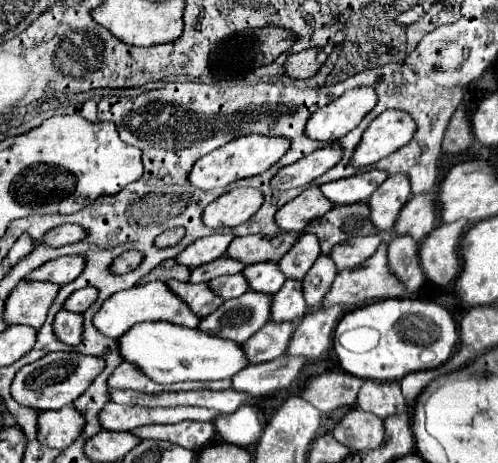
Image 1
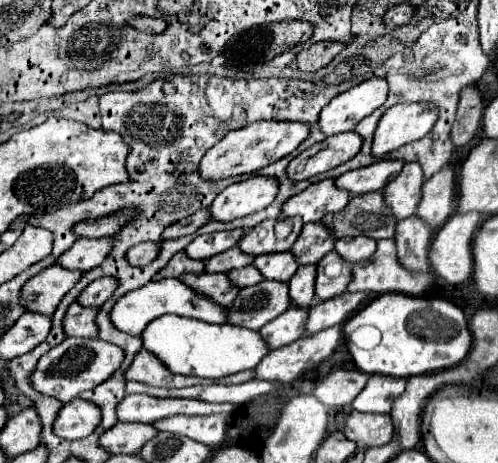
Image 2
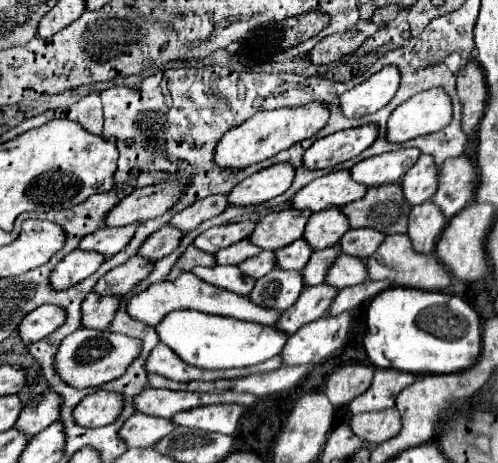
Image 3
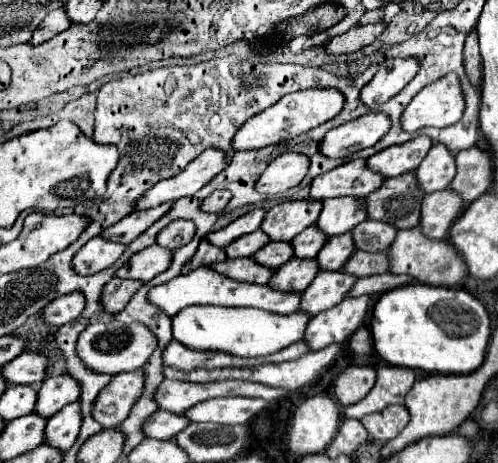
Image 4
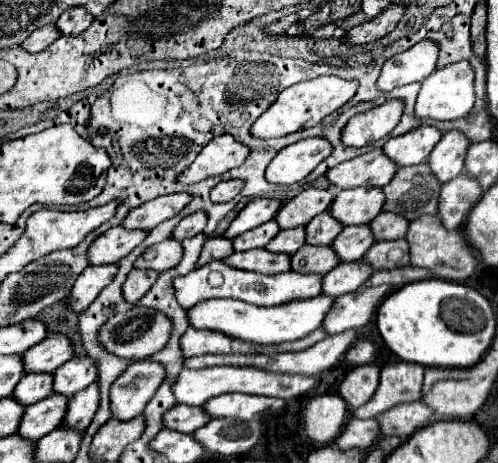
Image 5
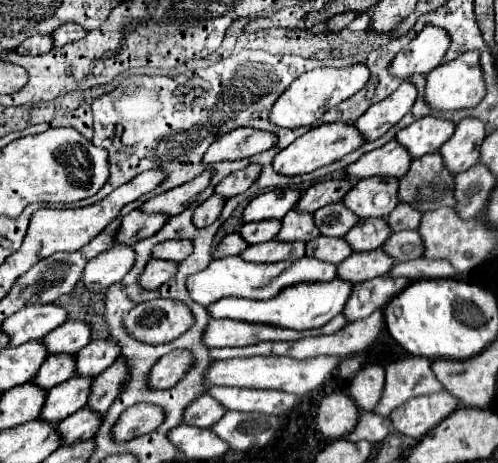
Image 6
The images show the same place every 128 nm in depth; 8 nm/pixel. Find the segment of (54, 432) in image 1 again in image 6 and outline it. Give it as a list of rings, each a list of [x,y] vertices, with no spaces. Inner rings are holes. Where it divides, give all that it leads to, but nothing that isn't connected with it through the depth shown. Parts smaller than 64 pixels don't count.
[[[174,350],[174,352],[162,356],[148,372],[148,388],[152,388],[152,390],[172,388],[184,376],[184,372],[190,368],[190,364],[192,364],[192,354],[188,350],[186,352]]]

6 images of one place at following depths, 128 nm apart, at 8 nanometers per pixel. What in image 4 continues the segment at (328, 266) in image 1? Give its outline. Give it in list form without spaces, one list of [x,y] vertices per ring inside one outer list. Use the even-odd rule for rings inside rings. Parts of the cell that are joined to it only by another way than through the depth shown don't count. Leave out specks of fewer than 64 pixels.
[[[356,250],[344,264],[342,272],[350,272],[356,278],[364,278],[364,276],[372,276],[372,274],[382,274],[388,270],[388,260],[384,252],[376,252],[376,254],[368,254],[362,250]]]

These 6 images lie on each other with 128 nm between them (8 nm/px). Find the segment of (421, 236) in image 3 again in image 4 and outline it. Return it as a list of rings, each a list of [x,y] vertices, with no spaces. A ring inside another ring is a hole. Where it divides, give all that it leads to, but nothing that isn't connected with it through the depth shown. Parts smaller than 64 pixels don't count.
[[[440,190],[426,194],[422,200],[420,210],[420,228],[424,230],[424,236],[430,240],[444,240],[448,236],[450,226],[462,212],[464,204],[460,196],[452,190]]]

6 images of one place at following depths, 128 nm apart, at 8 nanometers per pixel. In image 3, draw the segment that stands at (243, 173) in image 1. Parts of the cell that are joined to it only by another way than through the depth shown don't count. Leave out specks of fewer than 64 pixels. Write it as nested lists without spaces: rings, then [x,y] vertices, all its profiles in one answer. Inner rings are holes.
[[[310,102],[306,106],[280,108],[280,110],[270,110],[270,112],[256,112],[244,124],[228,130],[220,138],[214,152],[214,164],[228,170],[244,170],[252,164],[258,164],[260,160],[268,160],[276,156],[282,150],[288,150],[300,140],[314,136],[326,124],[326,120],[328,120],[328,110],[320,102]]]

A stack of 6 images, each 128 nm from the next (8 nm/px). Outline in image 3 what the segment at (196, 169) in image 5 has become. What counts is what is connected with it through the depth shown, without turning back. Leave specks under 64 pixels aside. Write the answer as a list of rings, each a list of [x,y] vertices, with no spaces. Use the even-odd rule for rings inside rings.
[[[186,180],[144,186],[134,190],[104,216],[104,228],[120,228],[120,226],[162,216],[178,200],[184,186],[186,186]]]

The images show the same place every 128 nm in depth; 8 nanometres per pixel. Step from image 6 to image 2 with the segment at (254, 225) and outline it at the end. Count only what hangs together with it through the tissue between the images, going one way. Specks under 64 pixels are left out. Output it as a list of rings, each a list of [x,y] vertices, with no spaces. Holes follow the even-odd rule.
[[[234,246],[234,248],[230,248],[228,252],[222,252],[222,254],[212,256],[212,258],[206,262],[206,272],[210,272],[210,274],[214,274],[214,272],[226,274],[226,272],[230,272],[230,270],[244,268],[244,266],[248,266],[248,264],[252,264],[252,262],[254,262],[252,256],[244,256],[244,252],[242,252],[238,246]]]

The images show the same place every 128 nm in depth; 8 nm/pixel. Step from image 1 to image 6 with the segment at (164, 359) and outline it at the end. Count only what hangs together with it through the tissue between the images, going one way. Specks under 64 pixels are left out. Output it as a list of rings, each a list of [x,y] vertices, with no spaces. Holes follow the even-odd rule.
[[[330,280],[320,284],[296,284],[290,288],[284,288],[276,298],[254,302],[254,300],[240,300],[240,298],[224,298],[212,302],[206,310],[210,318],[230,318],[238,322],[250,322],[250,324],[272,324],[280,328],[290,330],[312,330],[320,328],[326,322],[330,322],[334,316],[338,316],[350,296],[352,284],[344,280]]]

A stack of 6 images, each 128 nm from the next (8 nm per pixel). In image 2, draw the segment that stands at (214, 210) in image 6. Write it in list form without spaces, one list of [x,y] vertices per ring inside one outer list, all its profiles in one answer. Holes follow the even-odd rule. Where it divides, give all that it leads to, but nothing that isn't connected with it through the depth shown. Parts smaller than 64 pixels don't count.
[[[144,242],[128,250],[128,264],[144,266],[144,264],[150,264],[156,256],[158,256],[158,246],[152,242]]]

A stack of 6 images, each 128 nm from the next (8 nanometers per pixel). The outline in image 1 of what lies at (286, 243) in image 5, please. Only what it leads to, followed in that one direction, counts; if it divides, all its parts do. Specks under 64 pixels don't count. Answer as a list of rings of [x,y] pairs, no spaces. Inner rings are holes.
[[[242,274],[218,276],[216,280],[210,280],[208,286],[212,286],[212,292],[216,292],[218,296],[224,296],[224,302],[232,300],[232,298],[238,298],[248,290],[246,278]]]

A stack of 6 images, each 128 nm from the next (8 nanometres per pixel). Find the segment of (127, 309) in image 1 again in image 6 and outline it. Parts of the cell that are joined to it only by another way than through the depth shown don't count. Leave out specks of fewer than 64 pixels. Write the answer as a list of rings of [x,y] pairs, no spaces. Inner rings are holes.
[[[230,256],[230,258],[212,260],[208,268],[192,274],[186,280],[186,288],[194,302],[208,306],[226,296],[248,298],[248,300],[270,300],[276,298],[276,294],[288,286],[296,286],[300,282],[328,282],[334,280],[334,276],[336,276],[334,264],[320,262],[308,256],[300,260],[284,260],[278,264],[252,264],[252,262],[244,262],[240,256]]]

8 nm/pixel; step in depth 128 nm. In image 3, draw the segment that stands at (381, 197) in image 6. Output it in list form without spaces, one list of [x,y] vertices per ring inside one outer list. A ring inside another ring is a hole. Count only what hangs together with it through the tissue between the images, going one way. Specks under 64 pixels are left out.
[[[330,208],[318,214],[312,214],[306,230],[304,230],[304,240],[312,246],[312,250],[324,250],[334,246],[346,232],[350,230],[346,216],[338,208]]]

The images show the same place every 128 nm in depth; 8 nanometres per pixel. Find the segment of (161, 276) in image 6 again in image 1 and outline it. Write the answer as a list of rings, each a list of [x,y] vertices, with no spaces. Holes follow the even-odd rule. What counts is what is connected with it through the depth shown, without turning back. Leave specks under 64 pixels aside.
[[[60,310],[56,314],[52,330],[56,332],[56,338],[60,342],[64,342],[68,346],[78,346],[82,340],[82,314]]]

